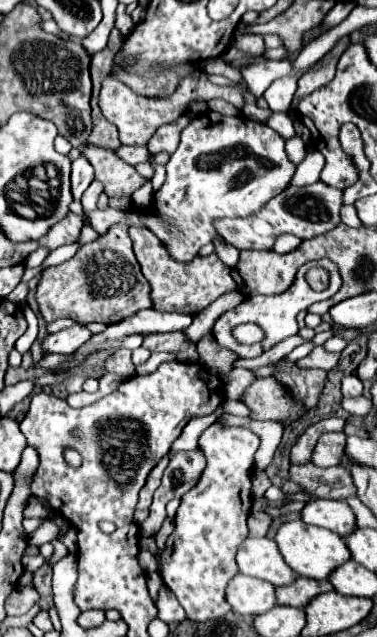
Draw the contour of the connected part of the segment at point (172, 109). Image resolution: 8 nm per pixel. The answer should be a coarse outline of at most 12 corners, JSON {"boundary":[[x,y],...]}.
{"boundary":[[201,69],[175,95],[135,95],[113,73],[99,107],[122,144],[147,145],[195,101],[243,107],[239,87],[219,87]]}

